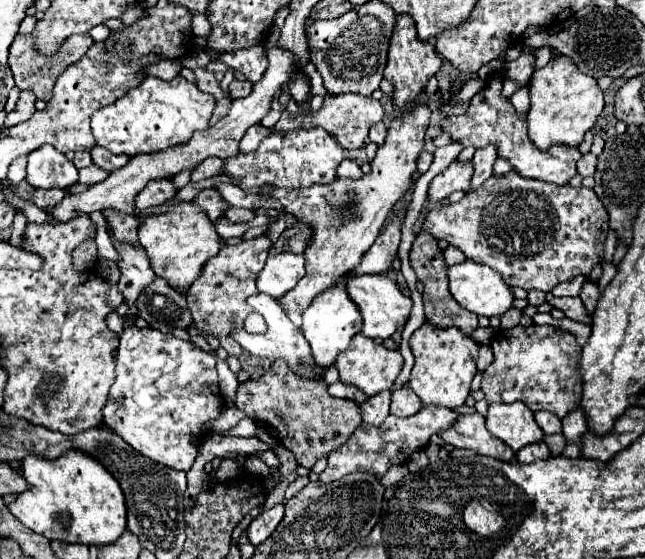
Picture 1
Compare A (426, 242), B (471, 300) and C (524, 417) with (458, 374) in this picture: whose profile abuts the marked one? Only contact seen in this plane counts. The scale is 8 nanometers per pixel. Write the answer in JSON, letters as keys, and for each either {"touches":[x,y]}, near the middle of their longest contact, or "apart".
{"A":{"touches":[448,327]},"B":"apart","C":"apart"}

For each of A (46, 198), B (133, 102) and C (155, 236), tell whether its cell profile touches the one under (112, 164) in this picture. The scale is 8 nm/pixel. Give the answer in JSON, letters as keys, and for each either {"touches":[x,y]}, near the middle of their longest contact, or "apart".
{"A":"apart","B":{"touches":[112,151]},"C":"apart"}

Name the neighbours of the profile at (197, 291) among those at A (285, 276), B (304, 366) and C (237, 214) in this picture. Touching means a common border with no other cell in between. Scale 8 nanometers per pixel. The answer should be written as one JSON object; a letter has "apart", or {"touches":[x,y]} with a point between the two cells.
{"A":{"touches":[258,273]},"B":{"touches":[248,302]},"C":"apart"}

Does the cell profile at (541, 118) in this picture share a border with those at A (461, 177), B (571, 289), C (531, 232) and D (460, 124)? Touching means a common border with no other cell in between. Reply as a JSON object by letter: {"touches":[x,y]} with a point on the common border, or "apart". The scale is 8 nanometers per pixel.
{"A":"apart","B":"apart","C":"apart","D":{"touches":[550,146]}}

